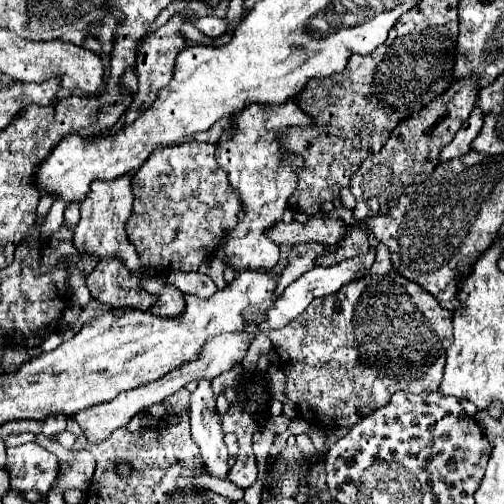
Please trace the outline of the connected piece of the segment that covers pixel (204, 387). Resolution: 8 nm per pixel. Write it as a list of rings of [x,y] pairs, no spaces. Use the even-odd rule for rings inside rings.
[[[201,379],[199,387],[191,395],[191,435],[193,441],[201,449],[201,463],[205,465],[205,471],[213,477],[225,479],[229,473],[229,453],[225,445],[225,433],[221,429],[221,415],[217,413],[215,405],[215,393],[211,389],[209,379]]]

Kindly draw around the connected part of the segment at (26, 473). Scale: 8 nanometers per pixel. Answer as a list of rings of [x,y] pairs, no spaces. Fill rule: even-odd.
[[[26,443],[13,447],[13,453],[7,453],[7,467],[5,469],[9,471],[9,477],[11,477],[11,489],[17,489],[17,491],[31,491],[33,489],[39,493],[47,493],[59,475],[57,457],[51,451],[47,451],[45,447],[41,447],[39,443]]]

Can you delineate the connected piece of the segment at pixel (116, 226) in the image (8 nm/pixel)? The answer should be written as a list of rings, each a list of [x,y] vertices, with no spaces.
[[[129,173],[113,181],[95,181],[95,185],[91,185],[91,191],[89,191],[89,201],[81,205],[81,221],[75,227],[75,237],[73,237],[75,249],[79,253],[93,255],[97,261],[115,257],[127,269],[131,269],[131,273],[141,271],[141,261],[133,245],[129,243],[127,231],[125,231],[125,223],[129,219],[131,205],[133,205],[133,193]]]

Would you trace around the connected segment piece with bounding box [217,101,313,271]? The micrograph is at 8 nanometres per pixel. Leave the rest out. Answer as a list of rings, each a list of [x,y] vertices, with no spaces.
[[[297,101],[283,104],[251,104],[235,119],[235,135],[223,135],[217,145],[217,163],[227,171],[229,183],[239,191],[243,205],[247,207],[247,215],[239,225],[227,231],[221,241],[221,253],[217,257],[227,257],[235,269],[253,267],[253,269],[273,269],[279,261],[279,247],[265,237],[265,229],[269,225],[281,221],[283,211],[287,207],[289,195],[297,187],[297,173],[303,169],[305,159],[301,153],[285,151],[281,143],[281,135],[291,127],[311,127],[313,121],[305,111],[297,105]]]

